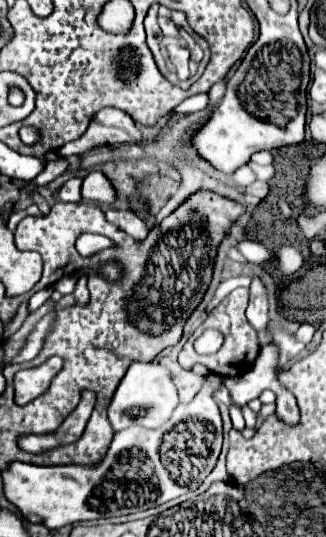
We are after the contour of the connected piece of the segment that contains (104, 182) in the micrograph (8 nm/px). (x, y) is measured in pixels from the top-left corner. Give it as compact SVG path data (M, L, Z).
M94 169L90 171L86 177L84 177L84 183L82 183L82 197L86 201L98 201L98 203L114 203L116 201L116 189L114 185L110 183L110 179Z

